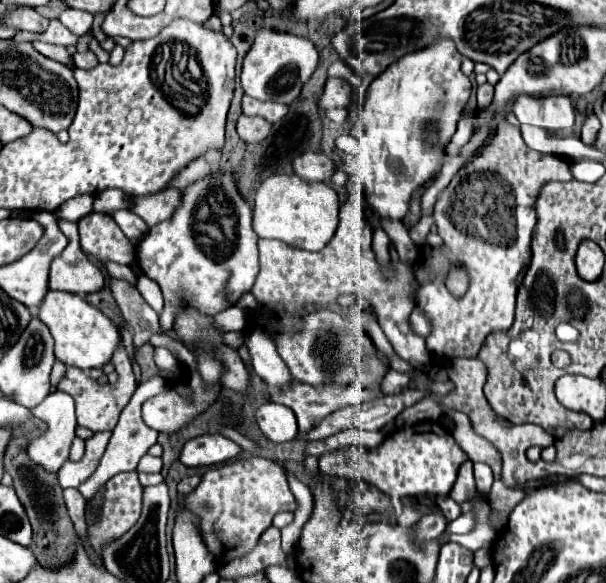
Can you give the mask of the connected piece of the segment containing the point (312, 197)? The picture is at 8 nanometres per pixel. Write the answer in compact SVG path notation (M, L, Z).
M349 158L349 174L346 198L338 200L336 191L326 183L308 183L298 175L272 175L256 191L254 205L254 231L264 239L278 239L292 247L306 251L320 251L336 233L340 209L352 197L352 158Z

